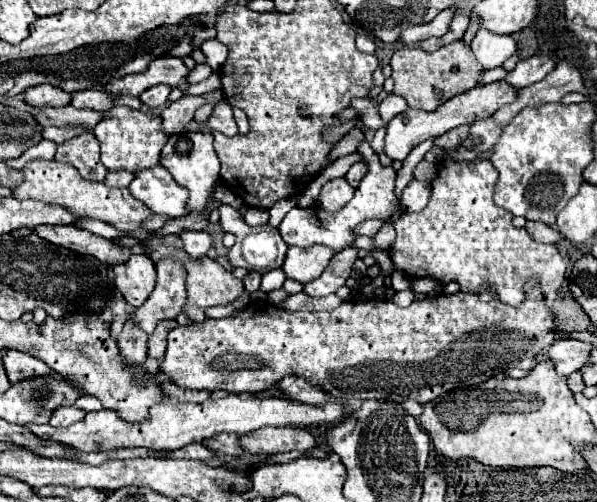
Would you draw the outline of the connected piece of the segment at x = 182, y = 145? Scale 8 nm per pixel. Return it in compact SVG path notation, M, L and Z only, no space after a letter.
M183 132L171 136L169 144L165 144L161 152L161 166L169 170L175 182L189 190L187 198L187 214L207 212L207 202L211 200L213 186L219 180L219 158L213 150L213 136L209 132Z

